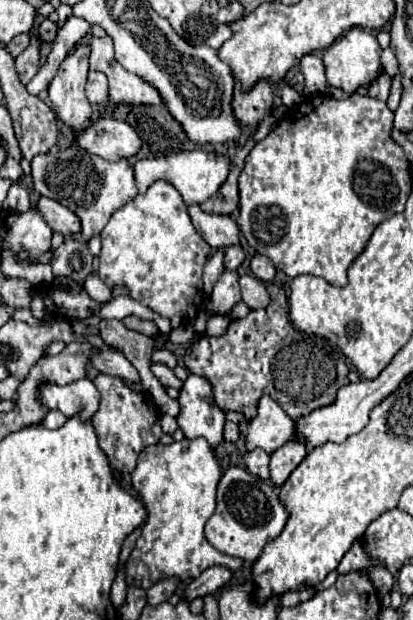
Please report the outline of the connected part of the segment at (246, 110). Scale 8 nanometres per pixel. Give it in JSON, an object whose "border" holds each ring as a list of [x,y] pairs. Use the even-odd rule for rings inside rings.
{"border":[[[259,79],[249,91],[243,91],[241,83],[235,85],[233,95],[233,111],[239,123],[257,127],[265,115],[271,113],[273,107],[273,91],[267,79]]]}

